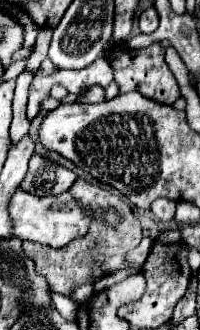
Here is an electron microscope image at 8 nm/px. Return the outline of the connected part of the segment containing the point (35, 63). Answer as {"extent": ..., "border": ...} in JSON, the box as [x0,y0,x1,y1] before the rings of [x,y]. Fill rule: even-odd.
{"extent":[25,27,53,74],"border":[[[45,27],[41,29],[31,56],[28,58],[25,70],[31,71],[34,74],[38,71],[42,61],[47,57],[48,48],[53,35],[53,28]]]}

